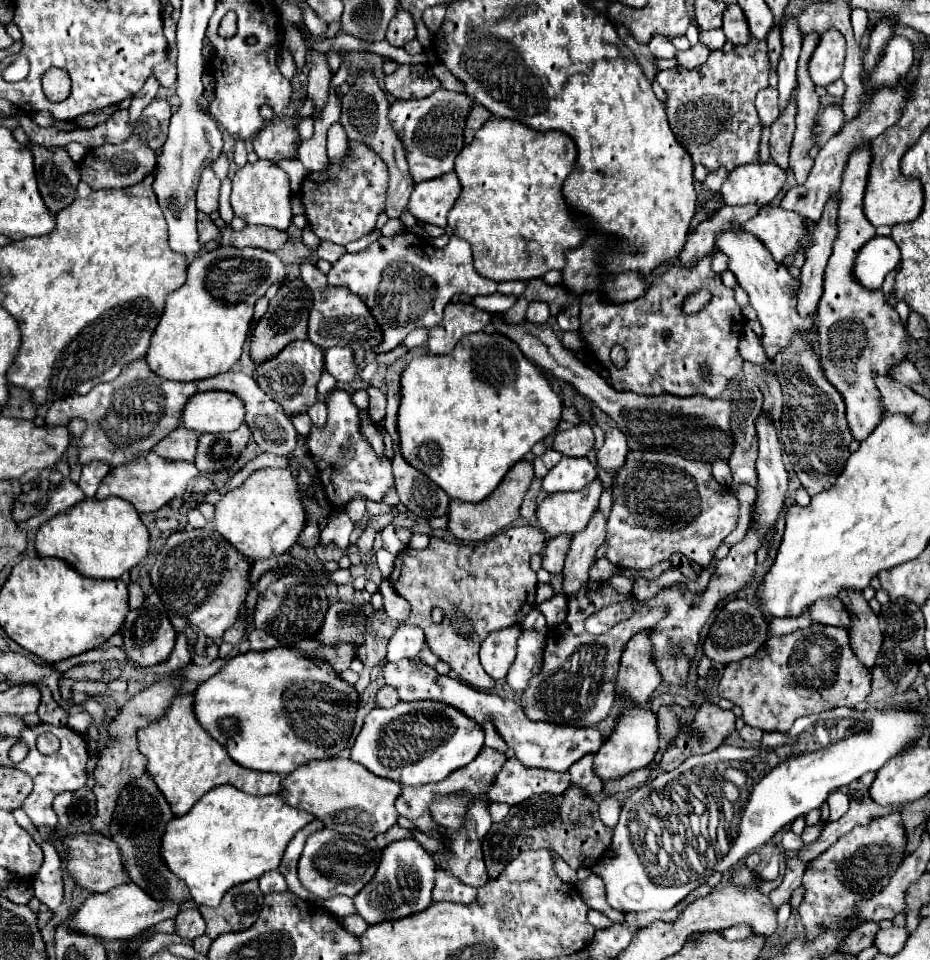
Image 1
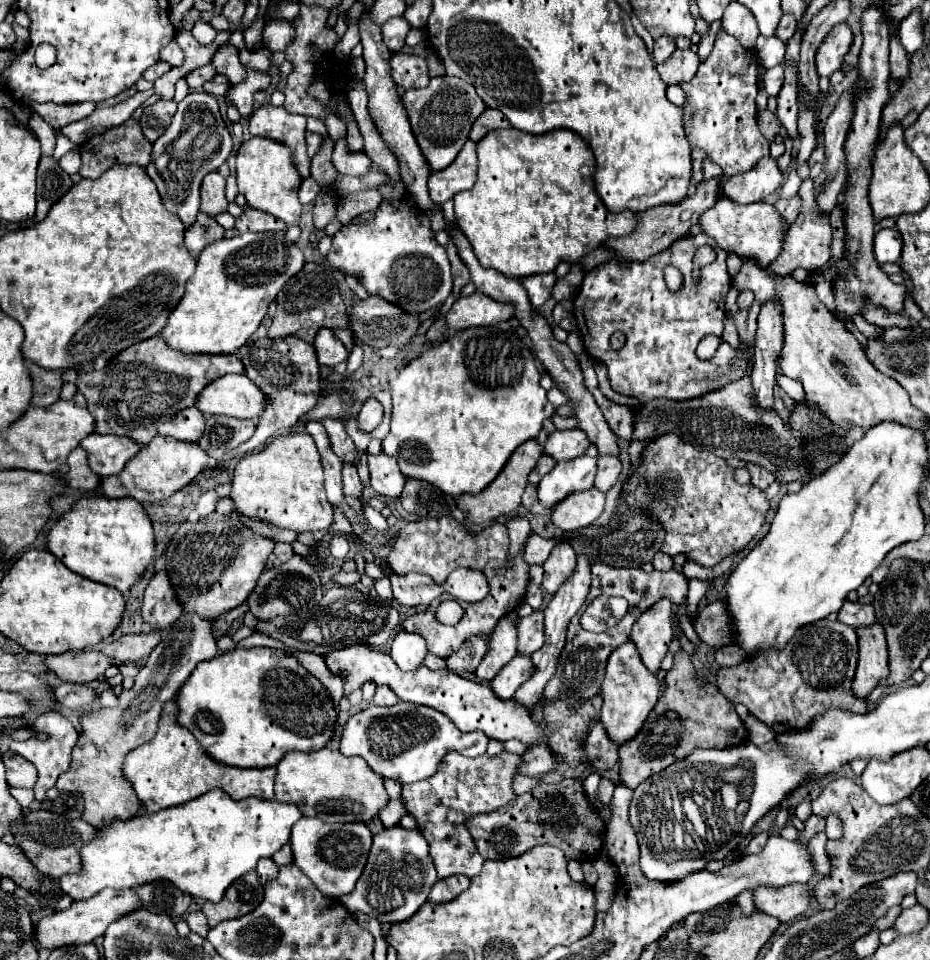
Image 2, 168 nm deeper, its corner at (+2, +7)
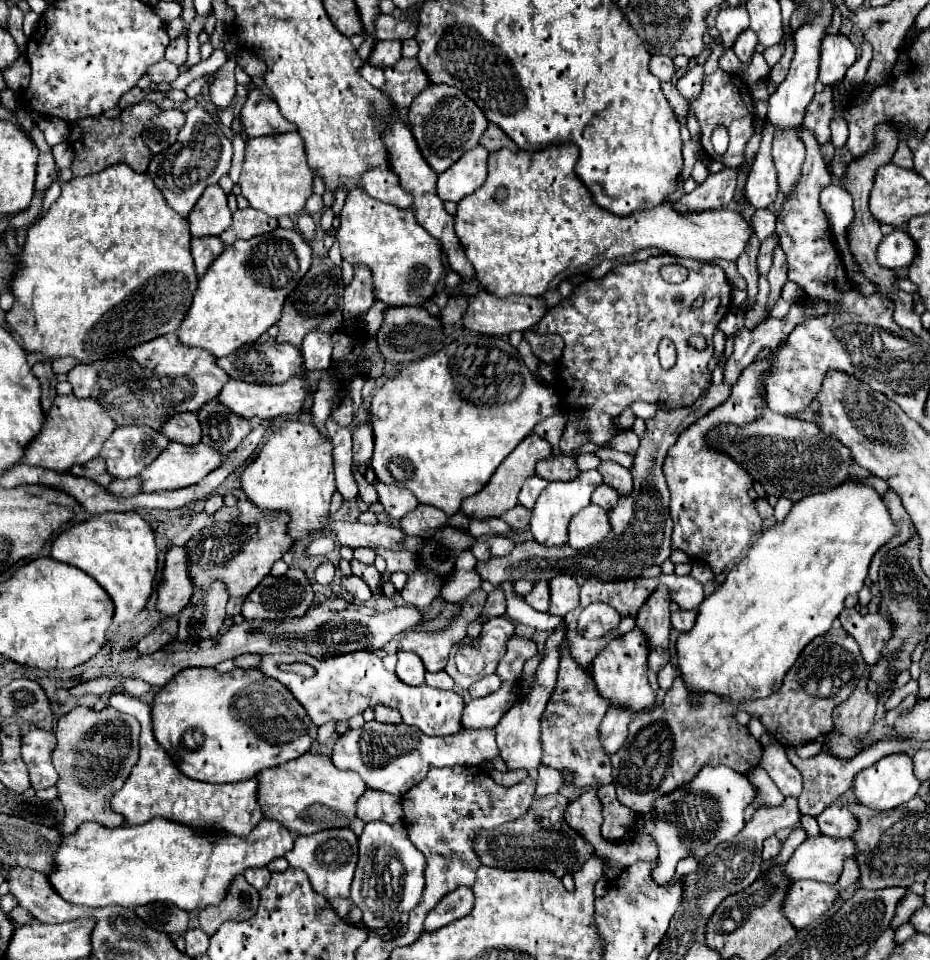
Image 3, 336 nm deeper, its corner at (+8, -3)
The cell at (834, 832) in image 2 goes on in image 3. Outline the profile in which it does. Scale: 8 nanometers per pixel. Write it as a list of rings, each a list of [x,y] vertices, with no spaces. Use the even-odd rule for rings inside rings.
[[[846,858],[846,860],[844,860],[844,870],[842,870],[838,882],[834,884],[834,888],[844,890],[844,888],[852,886],[852,882],[856,882],[856,878],[858,878],[858,866],[856,866],[856,860],[854,860],[854,858]]]

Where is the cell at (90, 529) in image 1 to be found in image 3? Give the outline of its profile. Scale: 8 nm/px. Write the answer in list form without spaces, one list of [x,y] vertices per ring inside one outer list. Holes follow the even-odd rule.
[[[106,512],[96,514],[70,530],[64,530],[50,548],[50,556],[58,562],[76,566],[94,578],[114,602],[114,622],[124,624],[132,620],[144,606],[152,592],[156,574],[156,544],[150,524],[136,512]]]

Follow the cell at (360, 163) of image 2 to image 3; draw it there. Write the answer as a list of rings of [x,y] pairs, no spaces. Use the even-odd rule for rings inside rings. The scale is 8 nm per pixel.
[[[352,186],[340,220],[342,224],[336,232],[336,240],[342,258],[352,266],[366,264],[370,268],[376,300],[388,306],[424,306],[434,296],[442,276],[440,242],[416,222],[412,210],[378,202],[368,196],[362,186]]]

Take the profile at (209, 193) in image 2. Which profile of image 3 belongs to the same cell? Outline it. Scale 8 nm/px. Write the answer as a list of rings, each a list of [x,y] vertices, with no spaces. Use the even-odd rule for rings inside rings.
[[[218,184],[208,186],[200,196],[200,202],[188,216],[192,236],[220,236],[232,224],[232,212],[228,208],[228,196]]]

